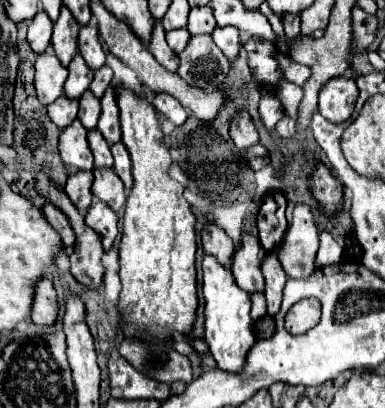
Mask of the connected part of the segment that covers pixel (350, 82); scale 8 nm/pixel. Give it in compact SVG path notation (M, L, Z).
M336 77L320 89L318 111L328 121L342 123L342 121L350 119L356 99L358 99L356 81L350 77Z

